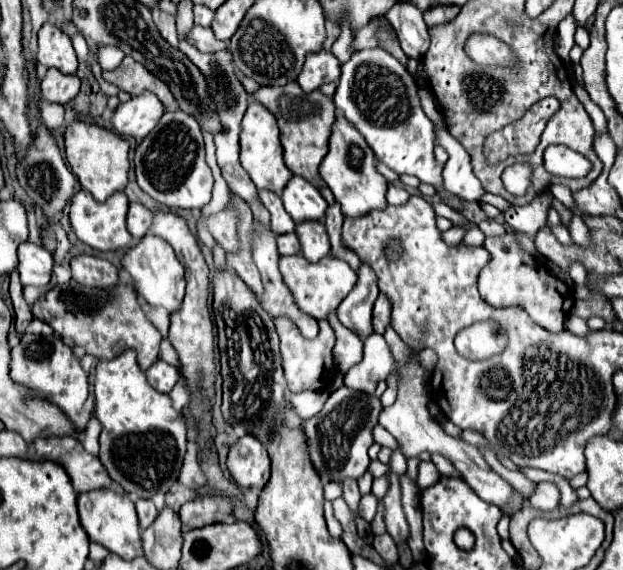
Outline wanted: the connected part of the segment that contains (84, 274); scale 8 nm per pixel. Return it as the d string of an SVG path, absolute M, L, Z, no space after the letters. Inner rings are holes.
M78 255L72 259L70 267L72 267L72 279L76 283L82 283L94 289L108 289L118 285L118 269L106 259Z

